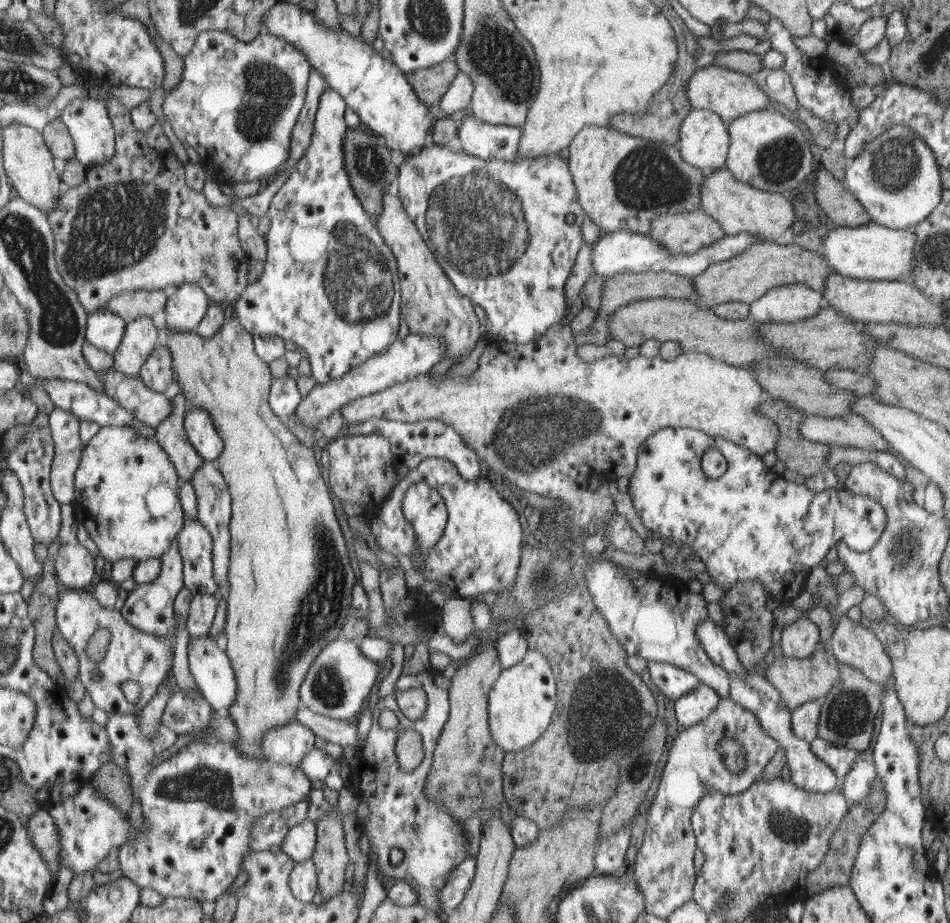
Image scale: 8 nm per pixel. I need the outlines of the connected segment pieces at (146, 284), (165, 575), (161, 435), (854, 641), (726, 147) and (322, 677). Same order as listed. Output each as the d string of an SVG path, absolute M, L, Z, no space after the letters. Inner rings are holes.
M113 95L107 98L107 108L109 116L112 119L115 128L115 153L110 160L107 160L103 165L97 165L87 169L86 180L78 186L65 188L64 192L59 196L59 206L47 213L47 219L53 230L53 238L55 240L55 252L57 254L58 268L66 281L66 286L77 294L78 302L82 304L82 308L86 310L86 314L92 314L96 311L105 310L108 302L120 293L132 291L136 293L139 289L145 290L167 290L175 289L184 284L195 283L204 290L204 293L210 298L212 304L227 303L230 301L238 301L240 295L248 284L248 270L250 258L241 249L241 242L238 235L238 211L233 207L212 206L207 197L200 190L192 190L185 181L186 163L180 160L180 152L176 152L176 144L172 144L172 140L168 139L168 132L164 132L164 128L157 122L151 130L143 132L132 126L132 120L128 116L128 109L122 105ZM180 206L188 206L190 214L180 216L177 214L177 208Z
M179 542L171 544L168 552L164 551L164 556L159 557L162 563L158 578L144 585L136 585L129 592L120 612L132 626L140 629L142 632L152 633L161 637L170 636L176 626L174 617L174 604L176 595L185 587L183 584L183 557L179 551Z
M179 391L171 400L171 415L155 428L155 439L175 463L175 471L179 478L191 482L204 460L188 440L186 429L183 427L183 419L188 410L184 394Z
M845 613L828 642L833 656L843 664L861 670L881 686L883 694L887 680L893 674L893 664L881 640L870 627L848 619Z
M692 109L682 124L677 128L678 149L681 156L688 164L704 171L715 171L726 168L727 154L730 150L730 130L723 117L712 110Z
M342 638L324 648L307 672L299 696L302 705L320 715L342 721L354 721L354 714L362 708L364 698L376 684L378 666L370 660L358 645L358 641Z

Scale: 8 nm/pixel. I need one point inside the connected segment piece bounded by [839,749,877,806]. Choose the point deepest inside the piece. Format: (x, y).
(858, 783)

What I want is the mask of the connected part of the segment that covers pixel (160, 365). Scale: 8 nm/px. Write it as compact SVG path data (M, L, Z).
M165 345L156 346L148 355L147 362L139 373L139 378L155 392L164 393L174 382L173 358L170 349Z

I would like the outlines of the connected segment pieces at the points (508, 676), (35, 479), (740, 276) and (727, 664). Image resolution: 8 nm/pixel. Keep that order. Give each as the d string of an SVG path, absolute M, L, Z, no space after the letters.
M528 649L518 664L502 669L491 688L488 724L495 744L506 754L534 745L551 726L558 704L558 680L550 661L543 653Z
M36 427L25 434L25 437L4 458L7 468L15 473L23 487L23 509L26 512L28 525L36 542L47 546L57 540L60 532L60 503L53 495L50 482L51 464L55 448L50 427Z
M774 242L753 243L742 254L714 263L708 270L691 278L696 289L693 302L702 301L702 308L714 309L722 303L754 303L764 293L778 286L803 284L818 292L824 292L826 278L836 274L828 261L816 252L809 252L797 245L779 246Z
M707 618L697 626L697 637L703 644L707 655L722 668L726 668L731 674L743 676L747 674L744 665L737 655L736 648L731 643L730 637L724 628L718 627L712 619Z

